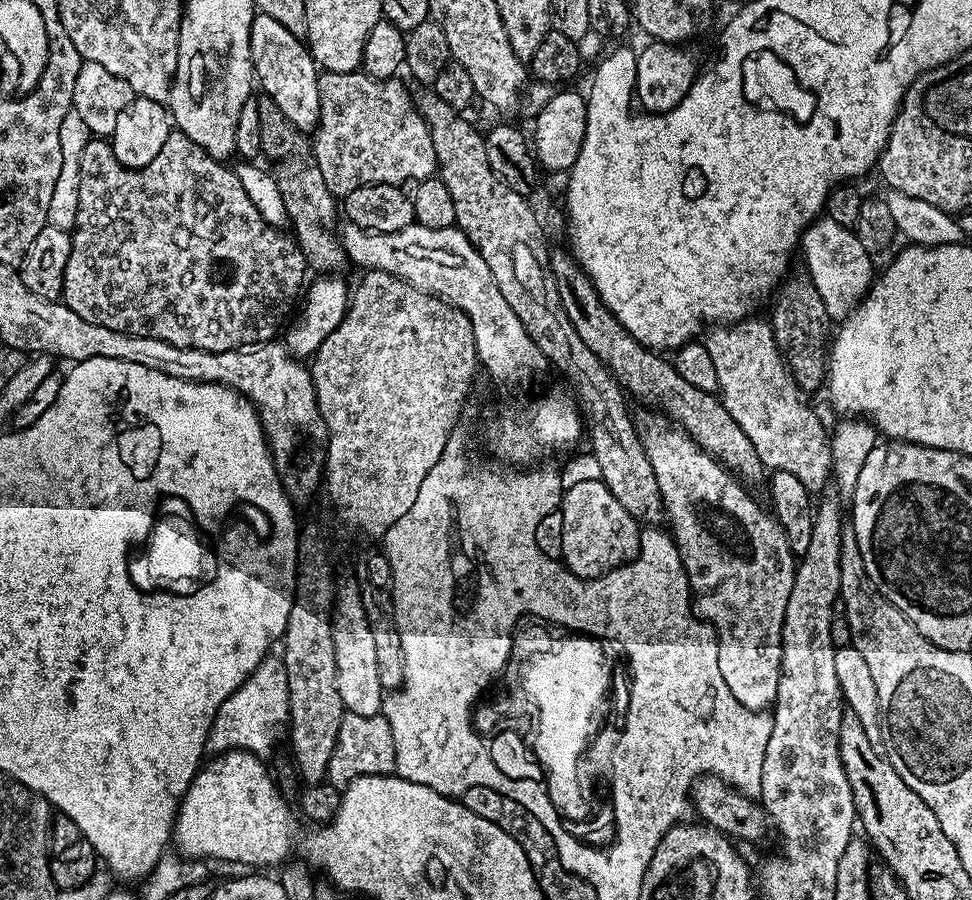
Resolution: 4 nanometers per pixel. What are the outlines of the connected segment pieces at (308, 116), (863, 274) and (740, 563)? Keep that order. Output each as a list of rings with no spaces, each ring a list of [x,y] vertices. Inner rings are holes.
[[[257,11],[250,26],[250,54],[255,79],[262,87],[263,95],[272,99],[274,106],[286,114],[286,118],[301,133],[311,133],[320,120],[320,95],[318,78],[321,73],[308,51],[305,41],[290,34],[282,22],[270,18],[270,14]]]
[[[826,214],[811,221],[801,236],[799,247],[804,248],[804,260],[808,263],[806,274],[814,282],[829,317],[839,322],[856,307],[858,301],[871,289],[874,279],[872,272],[873,253],[862,246],[852,228],[834,222]]]
[[[655,415],[644,416],[641,420],[639,417],[638,439],[644,445],[644,453],[650,460],[662,494],[666,524],[688,575],[694,611],[716,632],[718,670],[722,670],[730,694],[752,712],[771,709],[778,694],[782,662],[780,631],[786,618],[786,602],[790,602],[790,590],[794,586],[797,557],[793,556],[790,542],[786,542],[786,534],[776,517],[744,489],[747,487],[740,477],[709,452],[703,452],[683,428],[669,422],[663,415]]]

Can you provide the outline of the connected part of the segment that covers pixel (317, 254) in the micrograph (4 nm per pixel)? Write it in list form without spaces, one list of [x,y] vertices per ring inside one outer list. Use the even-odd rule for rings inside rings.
[[[284,158],[275,165],[274,175],[285,202],[287,223],[294,233],[294,239],[304,255],[305,265],[316,274],[336,274],[346,264],[344,248],[340,245],[339,235],[332,232],[332,219],[338,216],[338,200],[332,195],[330,186],[326,186],[326,178],[322,178],[322,170],[314,162],[308,164],[297,158]]]

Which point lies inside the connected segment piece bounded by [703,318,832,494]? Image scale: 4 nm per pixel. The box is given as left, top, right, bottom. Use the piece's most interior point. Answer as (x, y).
(755, 383)

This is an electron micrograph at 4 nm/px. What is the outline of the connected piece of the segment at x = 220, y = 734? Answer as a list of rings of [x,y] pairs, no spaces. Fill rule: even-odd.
[[[265,655],[262,662],[258,662],[256,671],[244,679],[240,688],[218,706],[218,710],[212,716],[212,725],[208,731],[207,751],[212,754],[222,752],[252,752],[258,757],[268,758],[272,747],[276,744],[276,735],[280,732],[280,723],[283,725],[288,719],[288,683],[286,682],[286,670],[284,661],[279,655]]]

